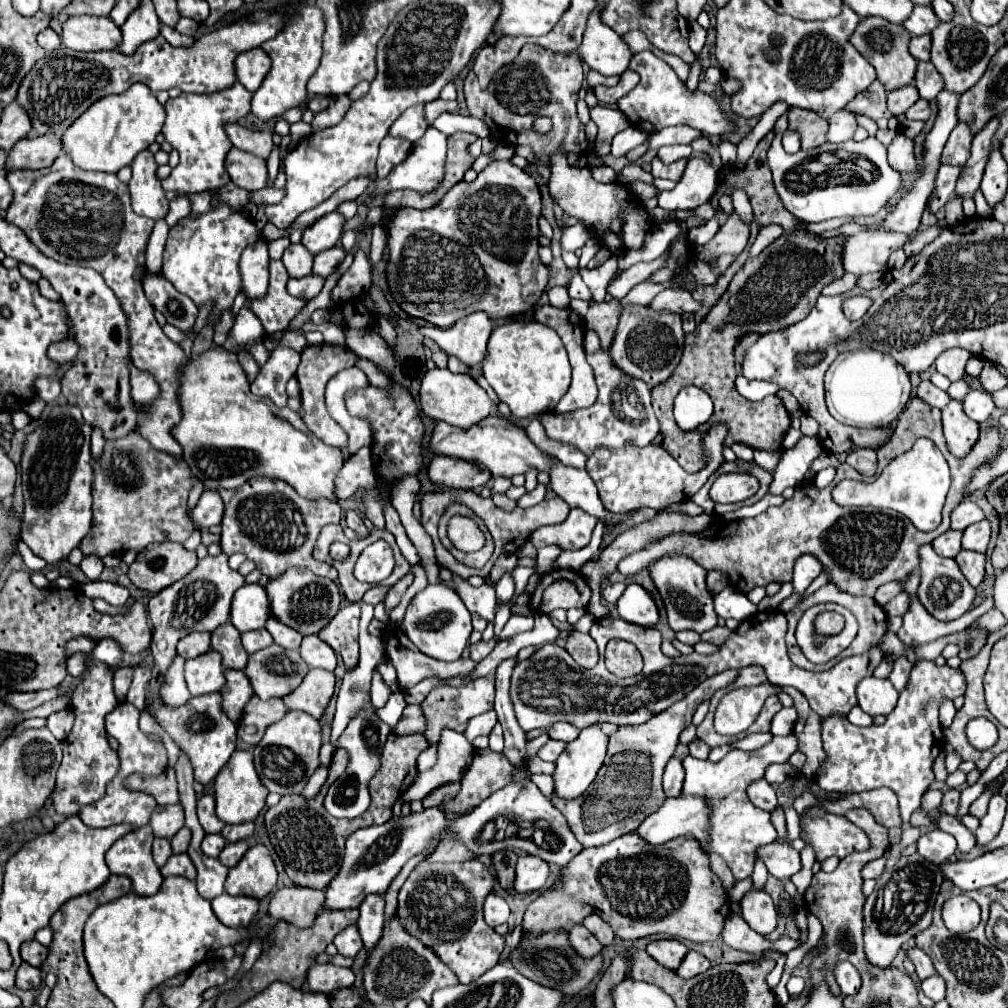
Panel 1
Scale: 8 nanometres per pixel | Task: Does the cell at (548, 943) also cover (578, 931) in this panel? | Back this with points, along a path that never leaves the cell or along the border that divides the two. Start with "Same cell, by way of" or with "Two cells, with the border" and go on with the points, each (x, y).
Two cells, with the border (568, 933), (569, 944), (573, 947), (573, 950), (577, 952), (578, 955), (581, 955), (583, 958), (589, 959), (594, 958), (597, 954), (600, 954)

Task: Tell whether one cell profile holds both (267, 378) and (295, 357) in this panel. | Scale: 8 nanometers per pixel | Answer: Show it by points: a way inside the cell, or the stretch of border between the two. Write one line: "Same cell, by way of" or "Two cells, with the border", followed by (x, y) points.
Same cell, by way of (277, 362)

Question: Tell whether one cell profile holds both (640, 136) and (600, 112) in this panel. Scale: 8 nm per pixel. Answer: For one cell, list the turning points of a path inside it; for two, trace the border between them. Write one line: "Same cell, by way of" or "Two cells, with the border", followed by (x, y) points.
Two cells, with the border (610, 153), (610, 142), (613, 141), (613, 138), (619, 132), (626, 130), (631, 125)

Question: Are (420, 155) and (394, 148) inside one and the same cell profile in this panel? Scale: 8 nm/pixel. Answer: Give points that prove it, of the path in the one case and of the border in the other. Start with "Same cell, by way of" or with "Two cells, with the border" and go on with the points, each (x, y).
Two cells, with the border (376, 178), (385, 178), (395, 166), (398, 166), (407, 159), (413, 147), (413, 140)

